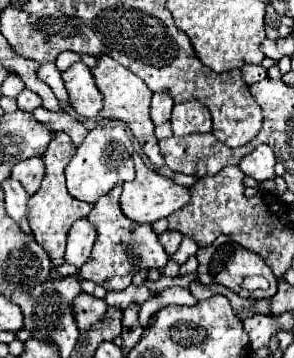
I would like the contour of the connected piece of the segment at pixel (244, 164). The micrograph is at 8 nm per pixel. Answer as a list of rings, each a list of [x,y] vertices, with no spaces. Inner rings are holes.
[[[267,144],[257,146],[257,148],[255,148],[251,154],[247,154],[247,156],[241,160],[241,164],[239,164],[239,168],[241,168],[245,174],[249,174],[251,178],[255,178],[257,182],[267,180],[267,178],[275,178],[273,166],[275,166],[275,154],[273,154],[271,146],[267,146]]]

